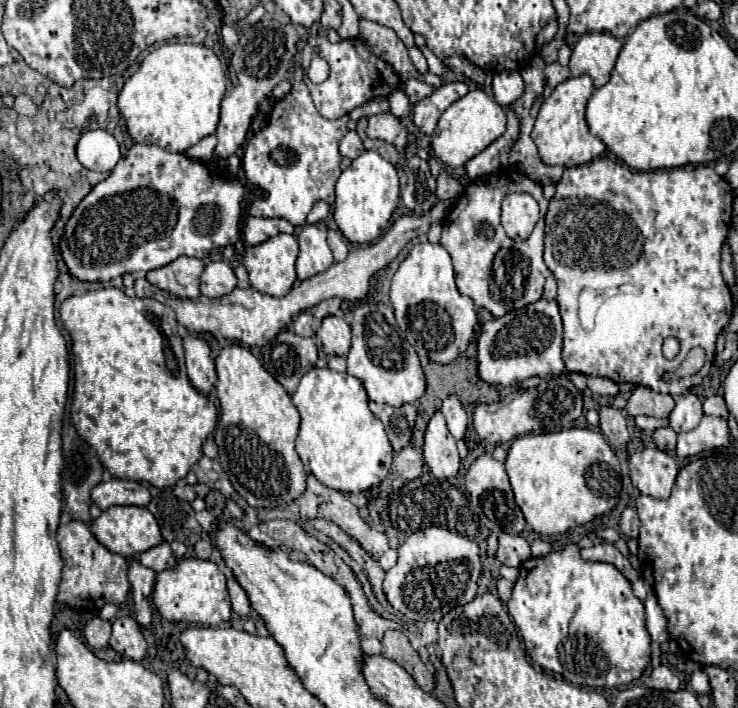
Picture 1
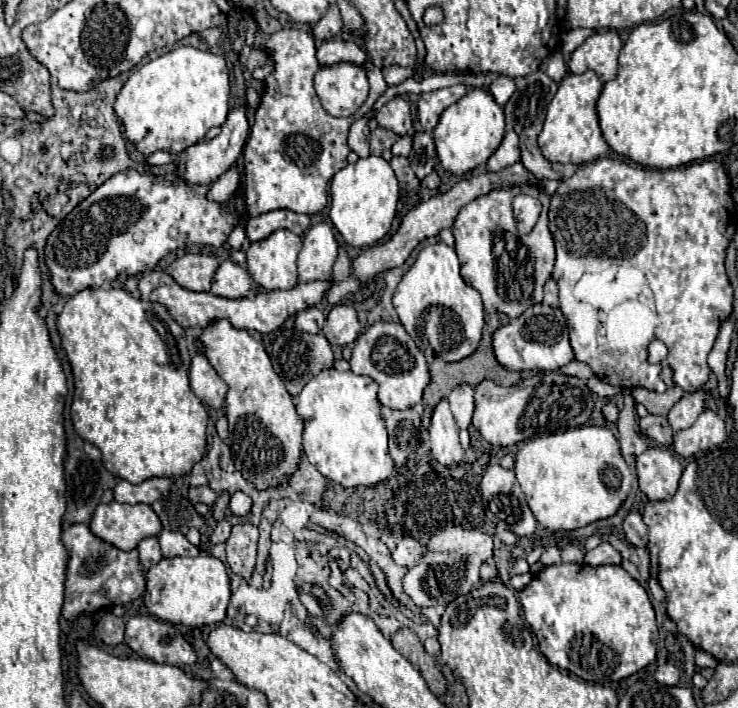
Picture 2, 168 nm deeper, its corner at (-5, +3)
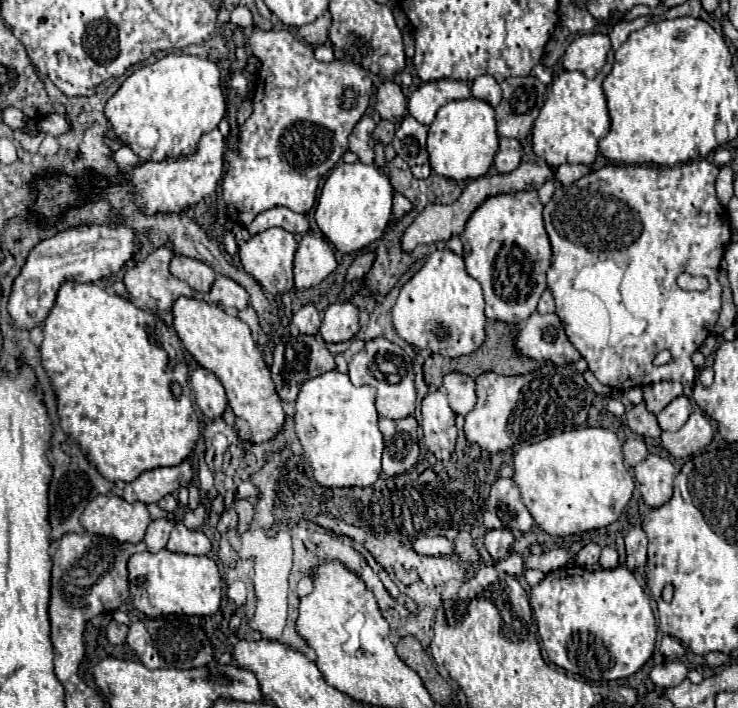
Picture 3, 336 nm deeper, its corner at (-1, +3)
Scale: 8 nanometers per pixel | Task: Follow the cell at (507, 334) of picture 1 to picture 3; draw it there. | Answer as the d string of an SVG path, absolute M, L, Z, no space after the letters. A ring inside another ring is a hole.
M532 313L518 331L518 351L536 361L552 361L556 365L576 363L580 353L568 341L556 313Z

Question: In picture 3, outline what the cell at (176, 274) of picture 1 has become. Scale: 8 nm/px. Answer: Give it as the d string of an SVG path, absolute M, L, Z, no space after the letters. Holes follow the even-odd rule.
M174 255L170 263L170 273L182 281L186 281L198 293L208 293L214 283L214 269L206 267L206 263L198 263L198 259L186 259L184 255Z

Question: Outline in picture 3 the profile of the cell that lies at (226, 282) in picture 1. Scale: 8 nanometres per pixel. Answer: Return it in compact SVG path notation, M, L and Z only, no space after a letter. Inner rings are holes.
M218 275L208 293L208 303L216 303L222 307L244 309L248 301L250 301L250 295L246 293L246 289L226 275Z

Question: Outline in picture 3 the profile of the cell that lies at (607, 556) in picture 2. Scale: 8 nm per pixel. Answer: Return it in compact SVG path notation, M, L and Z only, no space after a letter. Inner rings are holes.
M596 543L584 545L576 557L578 565L594 565L594 563L598 563L598 559L600 559L600 547Z

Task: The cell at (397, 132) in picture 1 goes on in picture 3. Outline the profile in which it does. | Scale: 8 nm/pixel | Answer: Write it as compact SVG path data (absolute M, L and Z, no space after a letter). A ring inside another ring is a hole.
M392 81L382 83L376 93L374 109L380 113L382 119L388 119L394 125L398 125L406 115L406 97L404 97L400 85L396 85Z

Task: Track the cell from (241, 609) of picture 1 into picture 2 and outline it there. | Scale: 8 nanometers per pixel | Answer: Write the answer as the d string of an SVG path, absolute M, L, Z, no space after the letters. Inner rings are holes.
M240 523L232 527L232 535L226 541L226 559L230 569L242 579L250 579L256 563L258 529L252 523Z

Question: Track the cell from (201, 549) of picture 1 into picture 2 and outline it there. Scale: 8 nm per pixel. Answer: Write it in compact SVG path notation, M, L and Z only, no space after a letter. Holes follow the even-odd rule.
M222 519L220 523L218 523L218 527L214 529L214 533L212 533L212 543L224 543L228 537L230 537L230 529L232 529L232 525L226 521L226 519Z

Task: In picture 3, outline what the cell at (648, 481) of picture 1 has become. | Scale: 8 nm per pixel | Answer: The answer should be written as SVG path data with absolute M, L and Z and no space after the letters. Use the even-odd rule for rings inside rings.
M648 455L634 467L634 473L636 489L648 507L660 507L670 501L676 469L668 459L660 455Z

